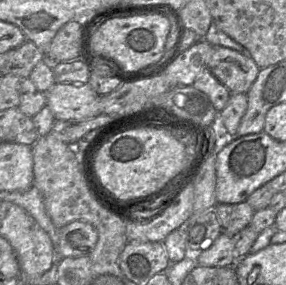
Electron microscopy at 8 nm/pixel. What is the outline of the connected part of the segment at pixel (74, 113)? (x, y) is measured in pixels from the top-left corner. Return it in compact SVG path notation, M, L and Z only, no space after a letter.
M55 82L46 93L46 105L55 119L84 120L100 115L100 95L87 83Z

